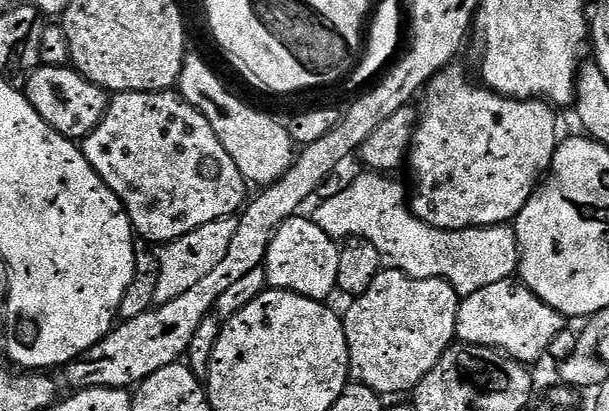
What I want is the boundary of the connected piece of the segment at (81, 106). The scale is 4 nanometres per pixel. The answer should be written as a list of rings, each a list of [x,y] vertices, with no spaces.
[[[45,64],[35,68],[28,75],[28,82],[22,91],[28,97],[30,106],[38,110],[40,117],[58,134],[68,137],[73,142],[83,141],[85,136],[95,130],[98,122],[102,122],[110,99],[109,93],[87,80],[71,66],[59,68]]]

